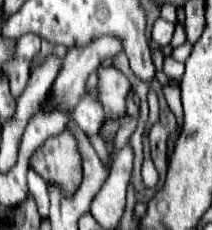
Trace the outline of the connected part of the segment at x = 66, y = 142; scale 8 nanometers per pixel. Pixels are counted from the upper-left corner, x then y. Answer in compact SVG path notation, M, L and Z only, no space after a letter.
M63 130L59 136L51 136L31 156L31 168L47 182L59 186L65 196L73 196L81 184L81 156L77 140L71 130Z

